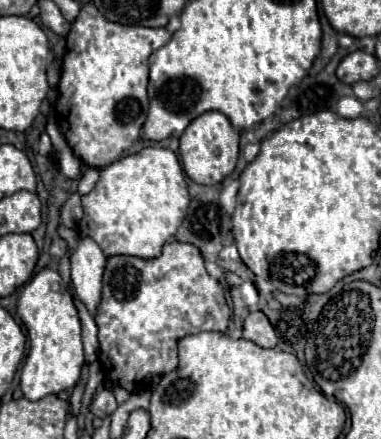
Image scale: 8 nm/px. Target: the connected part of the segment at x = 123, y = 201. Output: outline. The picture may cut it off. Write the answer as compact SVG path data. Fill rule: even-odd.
M149 146L137 154L125 156L99 170L99 180L95 188L83 196L85 214L79 222L79 236L93 238L107 256L127 254L127 256L139 256L139 258L157 258L161 254L163 244L169 242L171 236L175 236L177 228L185 220L189 202L191 198L187 192L185 174L175 152L169 148Z

